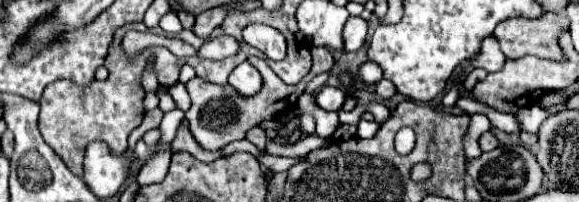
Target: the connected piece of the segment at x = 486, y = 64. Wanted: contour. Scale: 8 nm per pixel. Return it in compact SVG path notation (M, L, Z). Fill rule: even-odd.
M489 36L487 40L483 40L481 44L481 54L473 60L474 68L483 68L488 73L493 73L501 70L505 64L506 57L502 54L499 48L499 42L495 42L493 36Z

